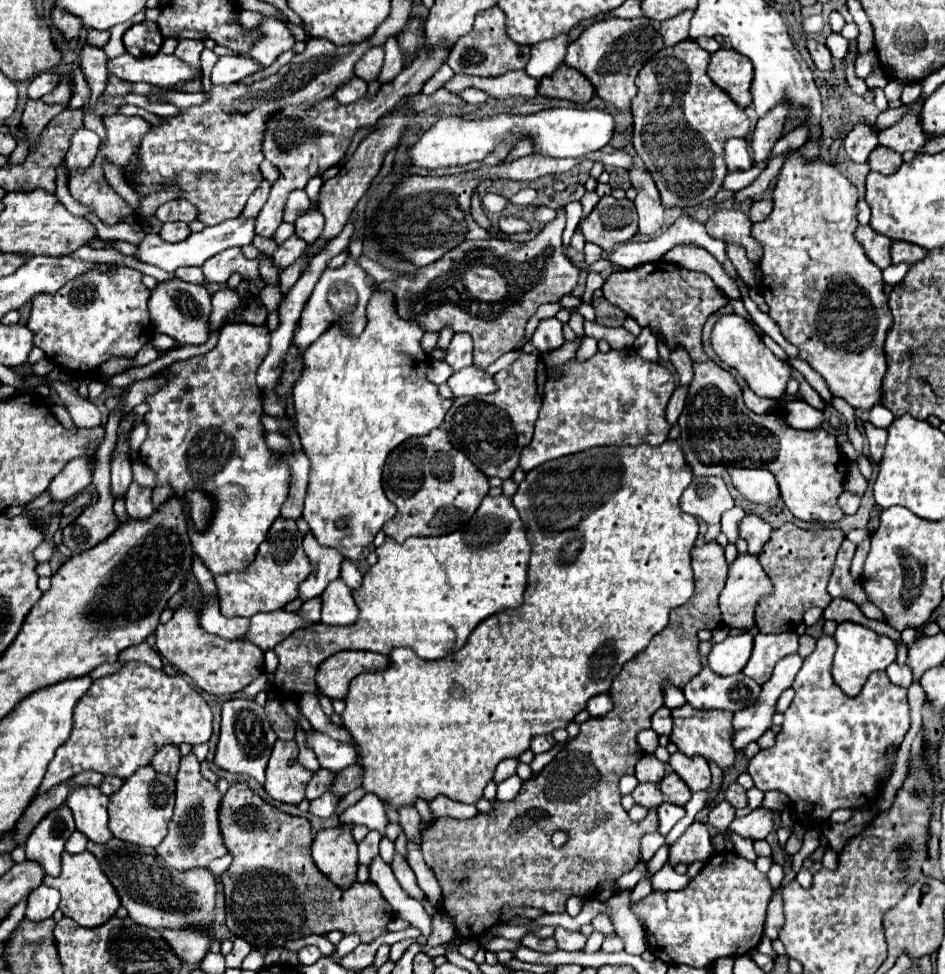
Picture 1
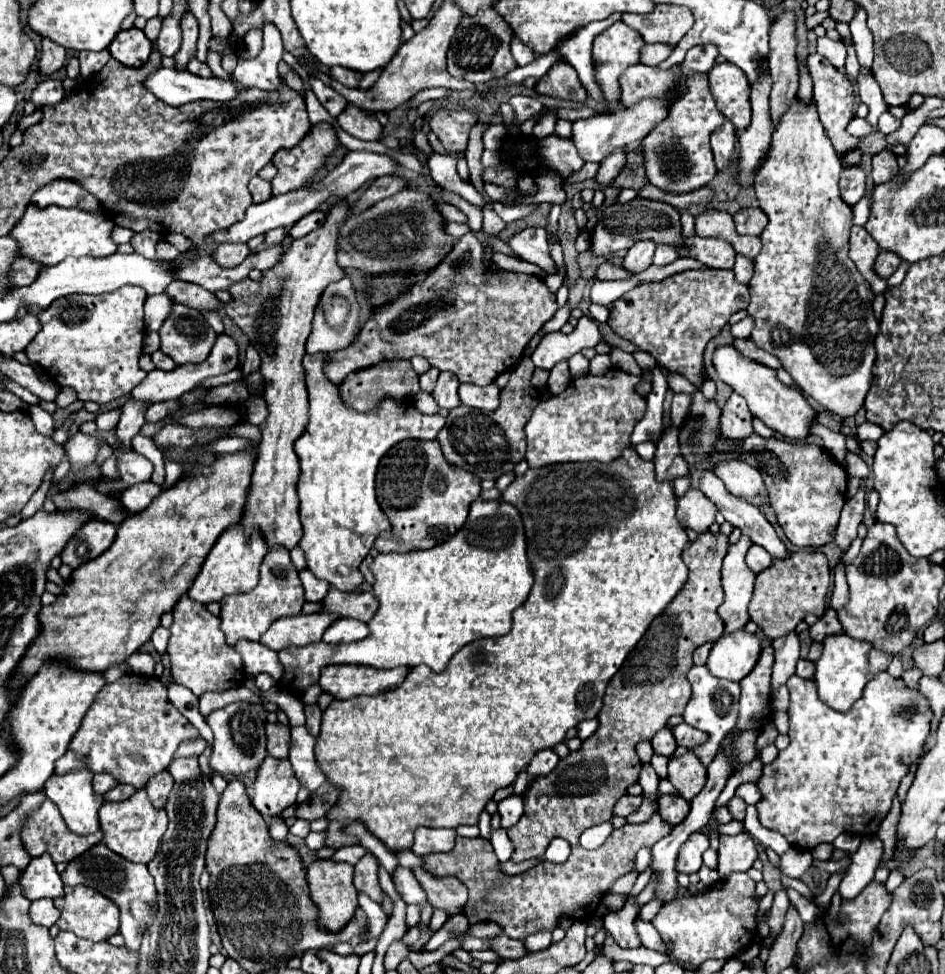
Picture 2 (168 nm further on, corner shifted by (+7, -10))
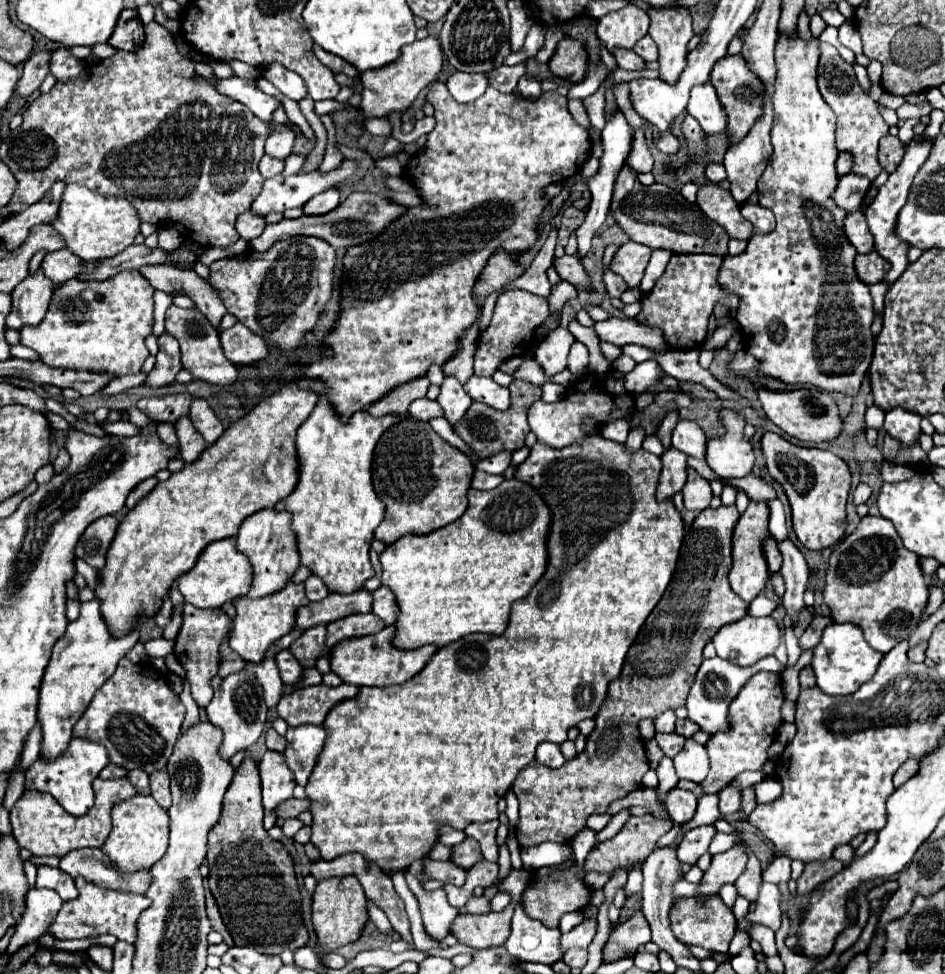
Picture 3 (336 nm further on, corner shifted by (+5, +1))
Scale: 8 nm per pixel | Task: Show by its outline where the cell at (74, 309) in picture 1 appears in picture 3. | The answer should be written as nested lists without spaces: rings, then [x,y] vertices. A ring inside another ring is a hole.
[[[123,270],[113,278],[103,282],[71,278],[57,286],[51,298],[51,306],[39,326],[25,326],[21,330],[21,344],[29,346],[41,356],[51,368],[71,368],[89,370],[97,374],[109,374],[111,378],[139,374],[145,358],[149,356],[145,348],[145,338],[151,334],[153,322],[153,286],[141,276],[139,270]]]

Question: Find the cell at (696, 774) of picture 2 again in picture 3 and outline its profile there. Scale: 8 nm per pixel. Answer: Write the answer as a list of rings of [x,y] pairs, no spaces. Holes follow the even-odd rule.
[[[693,738],[685,742],[685,748],[673,758],[677,776],[691,782],[701,782],[709,770],[709,756],[705,746],[697,744]]]

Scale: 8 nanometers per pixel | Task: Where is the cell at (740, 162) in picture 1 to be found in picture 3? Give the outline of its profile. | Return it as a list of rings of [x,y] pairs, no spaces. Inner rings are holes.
[[[711,84],[695,86],[691,90],[687,112],[699,120],[705,134],[727,132],[727,112],[723,110],[717,92]]]

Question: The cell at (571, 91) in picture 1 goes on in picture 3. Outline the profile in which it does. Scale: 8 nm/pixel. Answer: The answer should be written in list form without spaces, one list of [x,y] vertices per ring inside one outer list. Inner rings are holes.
[[[563,38],[557,44],[553,58],[549,60],[549,70],[553,76],[569,80],[573,84],[581,82],[587,74],[587,52],[579,40]]]

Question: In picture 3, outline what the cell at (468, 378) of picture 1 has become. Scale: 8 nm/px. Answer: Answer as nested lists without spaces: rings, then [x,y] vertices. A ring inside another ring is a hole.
[[[471,376],[465,384],[465,392],[477,400],[477,402],[485,402],[497,410],[507,410],[511,400],[509,400],[509,390],[499,386],[493,378],[479,378],[479,376]]]

